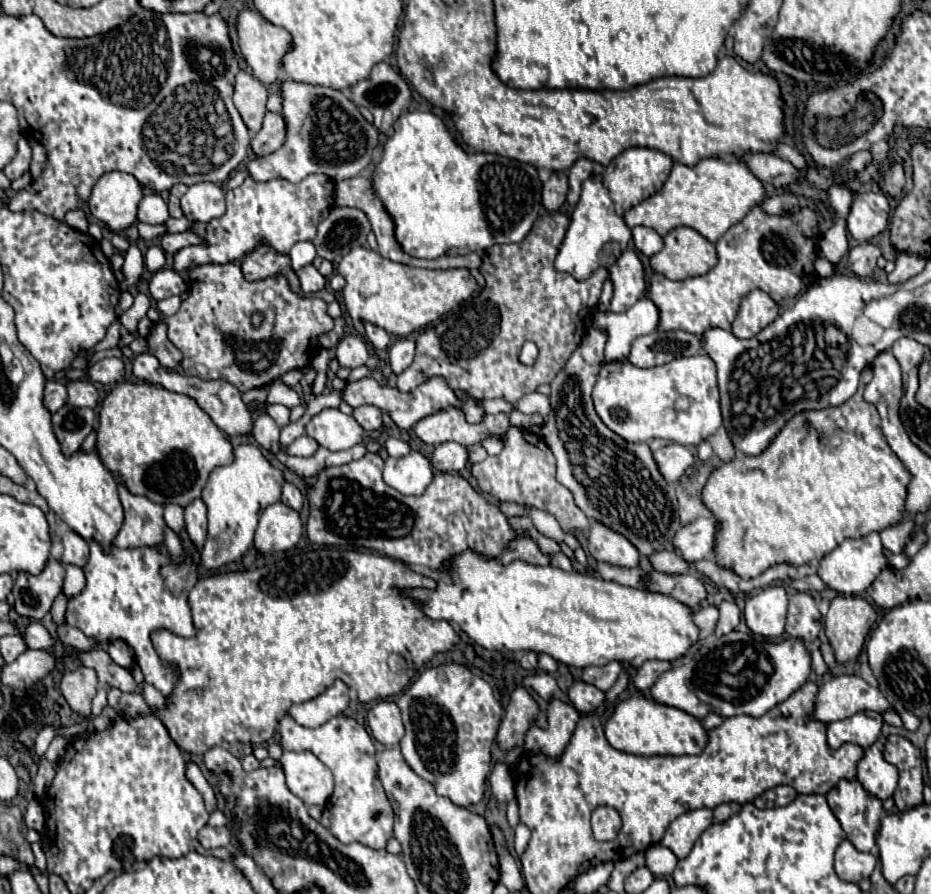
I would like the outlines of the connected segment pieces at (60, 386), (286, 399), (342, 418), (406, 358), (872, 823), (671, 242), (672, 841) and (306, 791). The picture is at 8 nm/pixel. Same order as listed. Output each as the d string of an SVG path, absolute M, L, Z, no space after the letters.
M55 379L47 381L47 385L45 385L45 395L43 395L43 403L45 403L47 411L49 411L49 413L59 411L59 409L65 405L65 401L67 401L65 383L55 381Z
M275 381L275 383L271 385L271 391L269 391L267 401L269 401L269 403L281 403L281 405L285 405L285 407L297 407L297 405L301 405L299 395L297 395L291 387L287 387L287 385L279 383L279 381Z
M323 409L315 417L311 417L311 421L305 425L305 433L329 451L349 449L355 443L363 441L365 435L361 425L353 417L341 413L339 409Z
M399 339L389 347L389 363L393 373L405 371L415 355L415 341L413 339Z
M845 779L827 793L827 801L853 847L867 853L875 851L875 831L883 813L881 801L867 795L859 781Z
M677 227L665 235L665 247L651 257L651 269L671 281L707 273L717 263L715 245L691 227Z
M711 809L689 811L689 813L677 817L669 825L661 845L671 849L677 855L677 859L685 859L689 855L691 847L695 845L695 841L699 839L699 835L711 825L711 821L713 821Z
M283 751L279 759L287 787L307 805L325 807L333 791L333 775L311 751Z

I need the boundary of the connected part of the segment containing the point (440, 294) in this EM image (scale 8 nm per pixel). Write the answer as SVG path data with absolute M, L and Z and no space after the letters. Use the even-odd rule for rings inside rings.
M353 247L339 261L337 273L345 277L341 295L351 319L373 323L399 337L407 337L409 333L439 319L455 305L471 297L477 289L477 283L467 269L413 269L401 263L393 263L367 247Z

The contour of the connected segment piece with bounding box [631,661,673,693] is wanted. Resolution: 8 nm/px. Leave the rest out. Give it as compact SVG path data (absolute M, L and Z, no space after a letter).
M647 661L647 663L643 663L643 665L635 671L635 675L633 675L633 679L631 679L635 691L637 691L637 693L647 693L649 687L657 681L657 677L659 677L661 673L665 673L667 669L671 669L671 667L673 667L673 663L667 663L667 661Z

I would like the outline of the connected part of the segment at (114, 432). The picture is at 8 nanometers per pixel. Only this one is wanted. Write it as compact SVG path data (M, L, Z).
M117 383L101 401L99 427L97 431L97 453L103 465L133 493L143 495L159 505L179 505L187 507L201 497L207 477L217 465L227 465L233 461L233 447L215 427L211 417L187 395L171 393L165 387L151 383Z

